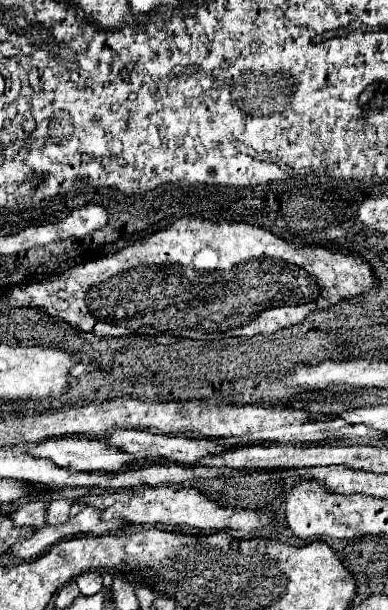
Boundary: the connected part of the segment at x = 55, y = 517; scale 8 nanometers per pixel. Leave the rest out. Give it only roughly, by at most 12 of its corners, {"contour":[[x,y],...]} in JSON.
{"contour":[[51,501],[47,523],[63,523],[73,501]]}

